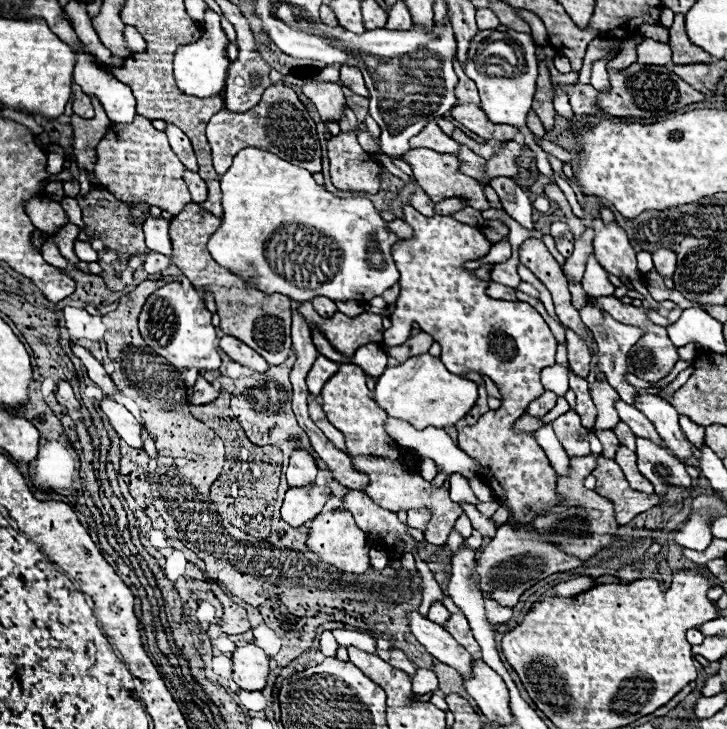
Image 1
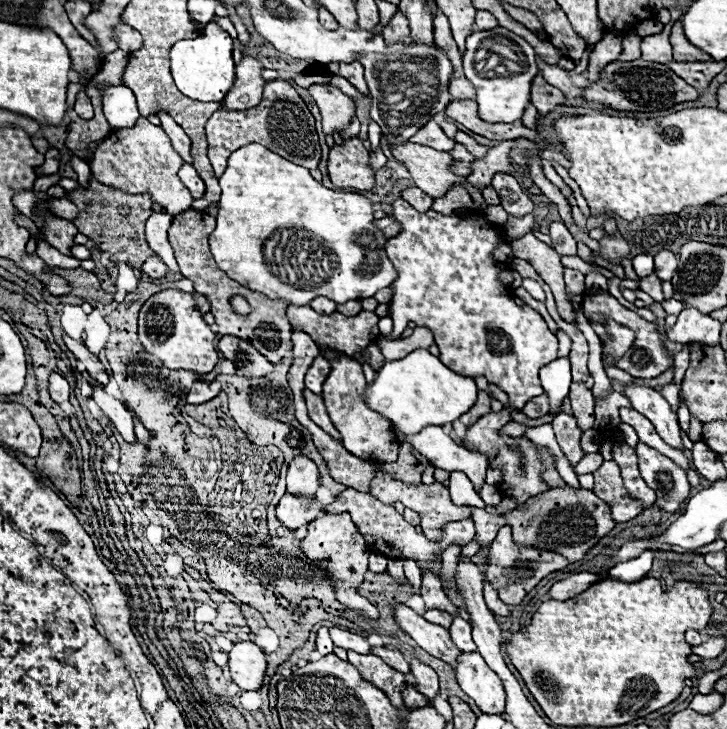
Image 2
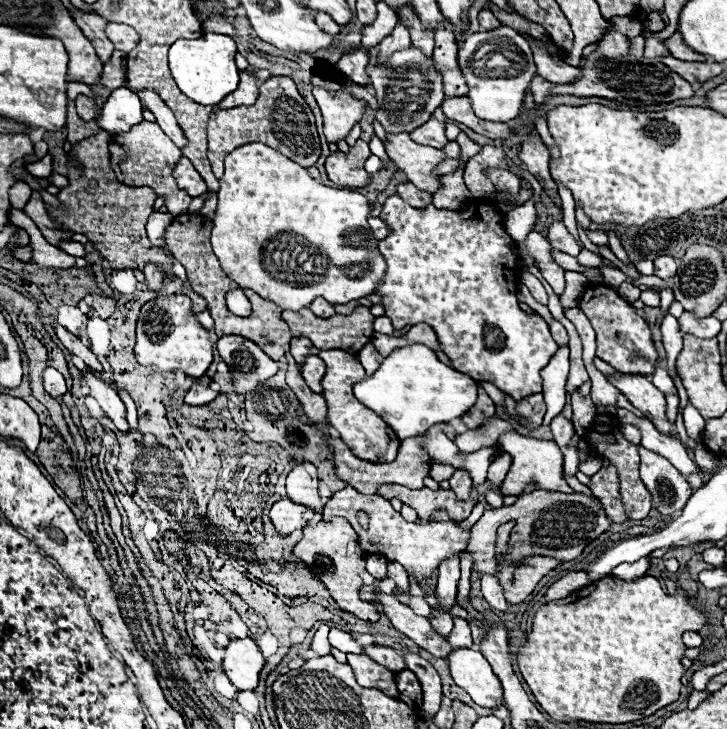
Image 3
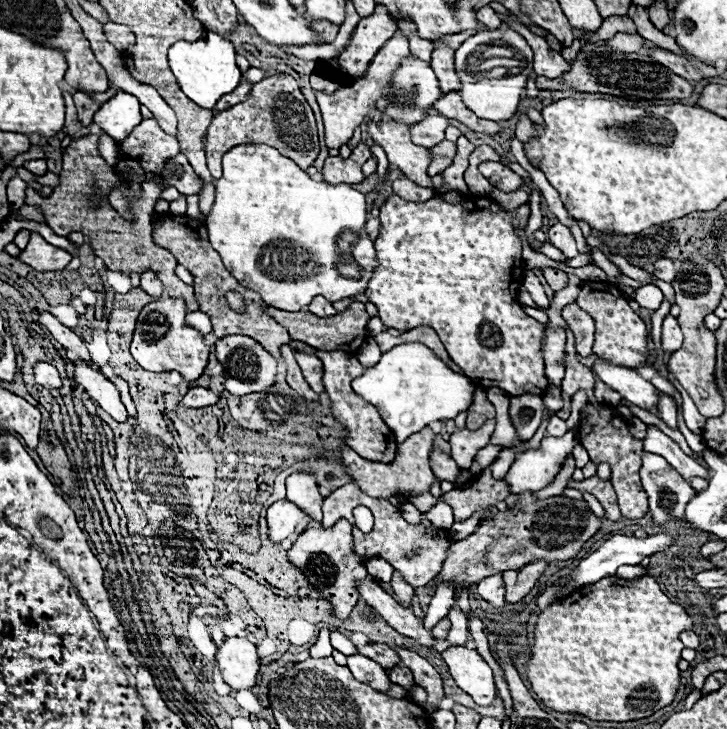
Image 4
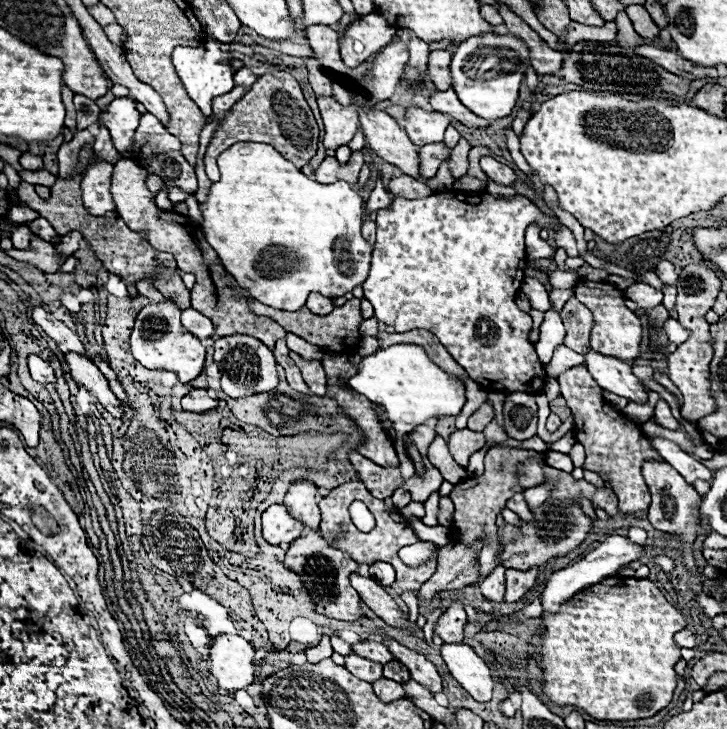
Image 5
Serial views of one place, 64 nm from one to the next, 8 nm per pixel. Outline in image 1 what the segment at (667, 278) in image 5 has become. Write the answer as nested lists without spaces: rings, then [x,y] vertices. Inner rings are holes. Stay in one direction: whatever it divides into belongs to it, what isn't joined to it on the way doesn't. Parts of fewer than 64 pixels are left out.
[[[660,248],[652,256],[654,256],[654,268],[656,268],[656,272],[660,276],[666,278],[666,276],[674,274],[674,270],[676,270],[676,254],[672,250]]]

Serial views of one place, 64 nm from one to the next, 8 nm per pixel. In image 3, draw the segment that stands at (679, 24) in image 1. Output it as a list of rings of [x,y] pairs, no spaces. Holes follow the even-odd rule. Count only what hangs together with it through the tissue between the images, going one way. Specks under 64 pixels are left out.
[[[672,34],[666,42],[666,48],[672,56],[676,56],[678,60],[684,60],[684,62],[704,62],[706,58],[704,56],[696,56],[696,52],[690,52],[690,48],[680,40],[680,34]]]

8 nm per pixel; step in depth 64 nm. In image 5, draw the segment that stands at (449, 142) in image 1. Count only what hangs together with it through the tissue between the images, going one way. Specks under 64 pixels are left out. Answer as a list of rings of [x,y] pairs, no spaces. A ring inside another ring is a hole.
[[[418,106],[406,108],[406,132],[416,146],[442,142],[444,130],[450,126],[450,116],[442,112],[426,112]]]

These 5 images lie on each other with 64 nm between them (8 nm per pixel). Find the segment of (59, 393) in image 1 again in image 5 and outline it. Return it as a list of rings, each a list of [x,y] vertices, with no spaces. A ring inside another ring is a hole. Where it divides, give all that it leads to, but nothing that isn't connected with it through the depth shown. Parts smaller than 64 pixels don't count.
[[[30,354],[28,356],[28,368],[30,368],[30,374],[36,382],[40,384],[54,384],[56,378],[54,378],[54,370],[50,368],[50,364],[46,360],[42,360],[40,356],[36,354]]]

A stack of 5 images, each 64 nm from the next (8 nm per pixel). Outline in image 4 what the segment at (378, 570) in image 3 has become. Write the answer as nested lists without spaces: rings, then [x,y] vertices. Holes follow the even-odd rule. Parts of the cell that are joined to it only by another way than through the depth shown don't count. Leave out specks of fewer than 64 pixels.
[[[368,560],[366,570],[372,578],[376,578],[380,582],[390,582],[392,574],[394,574],[394,568],[386,560]]]

